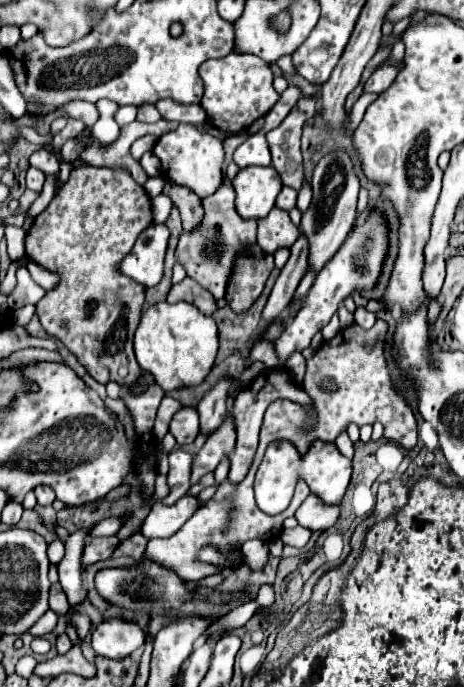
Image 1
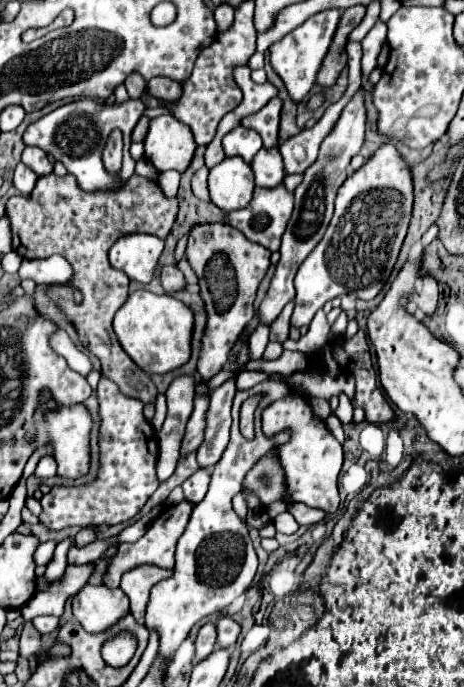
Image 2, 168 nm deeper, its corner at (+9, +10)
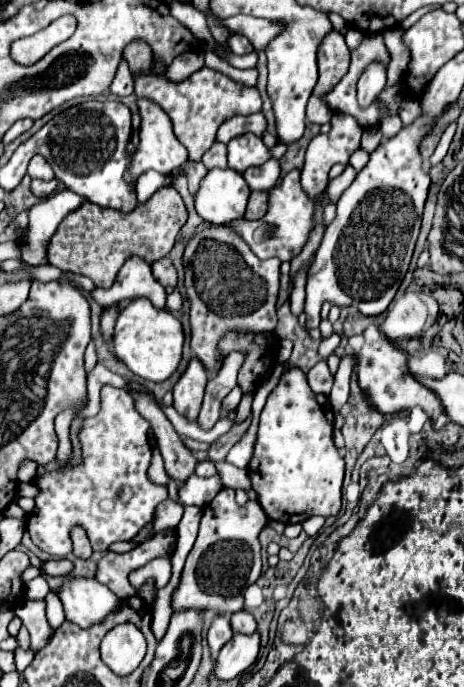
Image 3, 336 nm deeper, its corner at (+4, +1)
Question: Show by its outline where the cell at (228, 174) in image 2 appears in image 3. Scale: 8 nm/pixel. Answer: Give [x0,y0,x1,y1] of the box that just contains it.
[194,167,250,225]

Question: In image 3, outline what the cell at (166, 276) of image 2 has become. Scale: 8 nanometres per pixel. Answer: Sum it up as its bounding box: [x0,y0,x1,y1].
[152,257,176,287]

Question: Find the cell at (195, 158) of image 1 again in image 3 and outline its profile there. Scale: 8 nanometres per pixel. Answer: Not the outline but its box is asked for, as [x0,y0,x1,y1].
[124,97,188,185]

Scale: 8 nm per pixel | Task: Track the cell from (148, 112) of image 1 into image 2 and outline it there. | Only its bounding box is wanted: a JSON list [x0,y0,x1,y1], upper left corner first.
[125,74,147,100]

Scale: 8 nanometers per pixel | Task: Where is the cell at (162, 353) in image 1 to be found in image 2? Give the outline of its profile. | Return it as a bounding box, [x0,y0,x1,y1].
[113,290,195,374]

